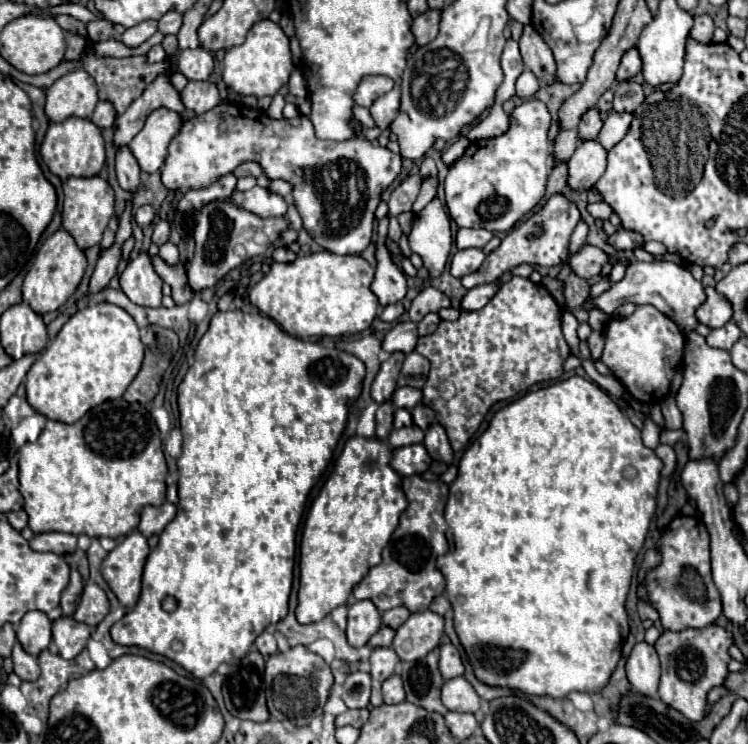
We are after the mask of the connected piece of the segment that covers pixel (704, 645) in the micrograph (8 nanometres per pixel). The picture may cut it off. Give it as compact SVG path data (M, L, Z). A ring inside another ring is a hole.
M708 625L702 629L684 629L684 631L662 631L656 641L656 651L662 663L662 677L658 687L658 697L668 705L686 715L690 721L702 721L706 709L706 695L712 687L724 683L728 675L728 647L732 637L726 629L718 625Z

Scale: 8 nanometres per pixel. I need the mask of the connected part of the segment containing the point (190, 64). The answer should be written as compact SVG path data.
M202 47L186 49L178 55L178 71L186 75L190 81L206 81L214 69L214 59Z

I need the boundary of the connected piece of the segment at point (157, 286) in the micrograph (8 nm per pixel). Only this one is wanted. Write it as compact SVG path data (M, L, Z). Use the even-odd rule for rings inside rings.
M140 253L128 263L120 275L120 287L126 297L144 307L160 307L162 303L162 279L152 269L148 253Z

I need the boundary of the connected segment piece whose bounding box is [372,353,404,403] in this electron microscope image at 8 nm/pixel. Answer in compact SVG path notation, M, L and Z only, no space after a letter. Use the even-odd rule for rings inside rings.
M392 353L390 359L382 363L380 373L376 375L376 379L372 383L372 399L376 403L384 403L386 399L392 399L392 393L396 389L396 379L398 379L402 361L404 361L402 353Z

